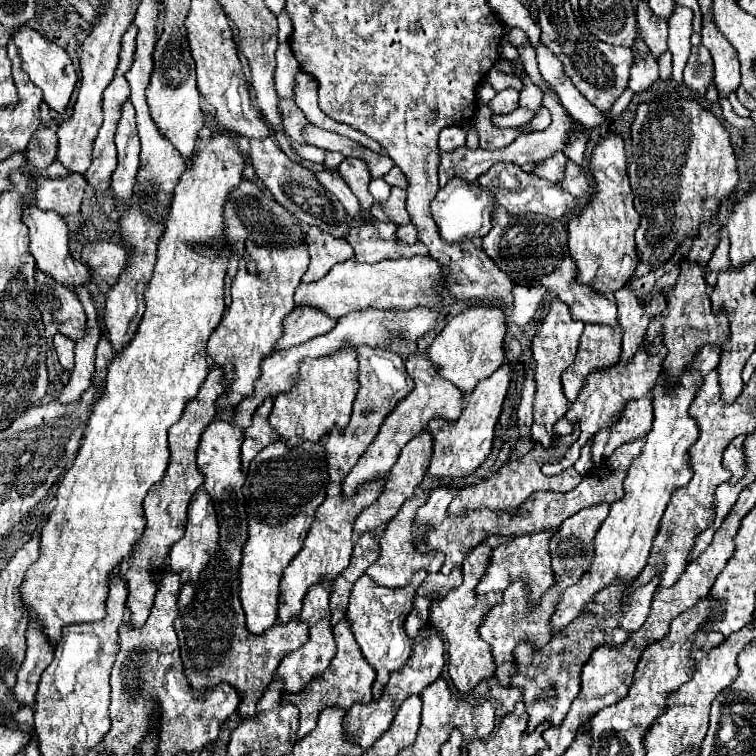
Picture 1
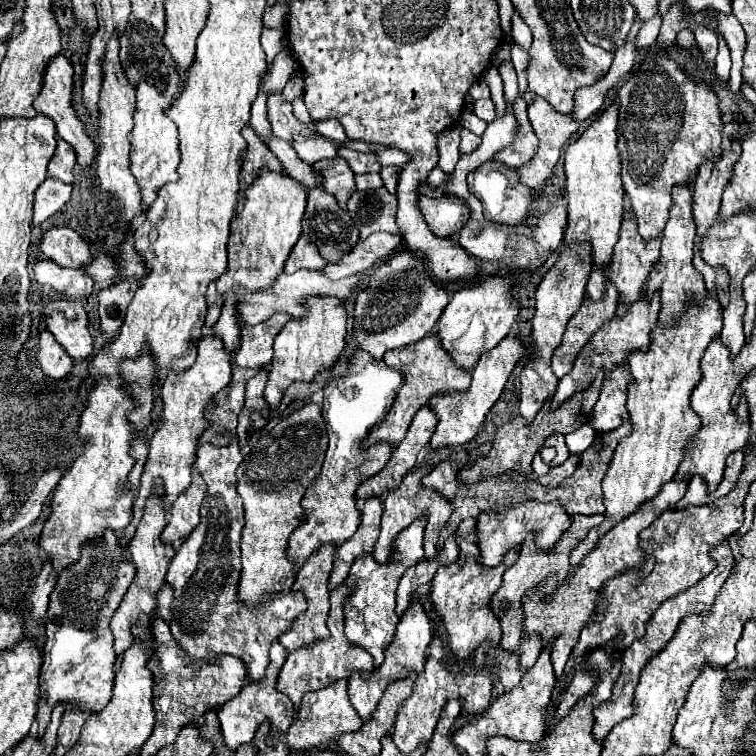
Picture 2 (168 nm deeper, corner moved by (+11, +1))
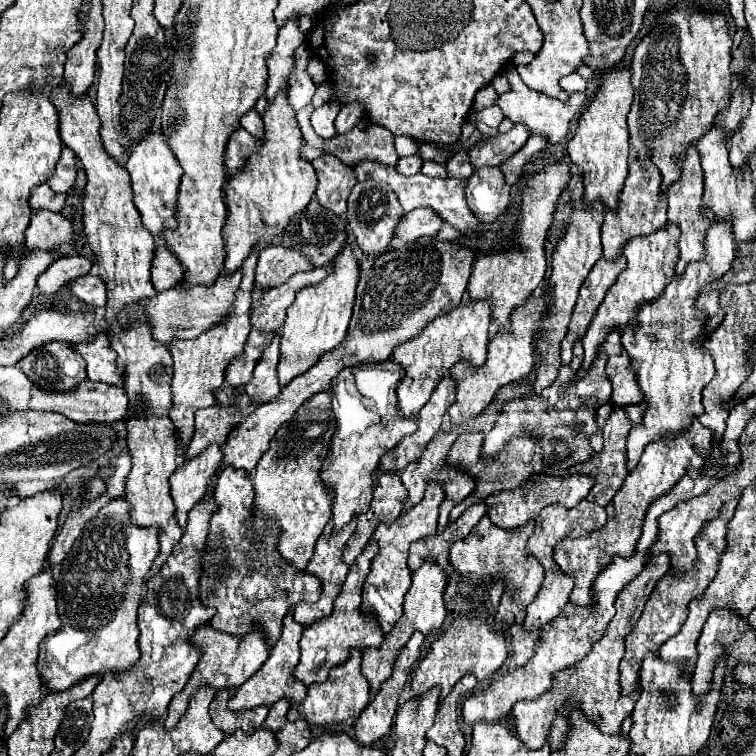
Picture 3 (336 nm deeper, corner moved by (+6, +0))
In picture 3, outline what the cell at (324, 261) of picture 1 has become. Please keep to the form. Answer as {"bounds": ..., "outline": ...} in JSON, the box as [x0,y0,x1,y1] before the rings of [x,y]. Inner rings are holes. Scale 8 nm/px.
{"bounds":[255,245,313,287],"outline":[[[269,245],[259,253],[255,283],[261,283],[261,287],[277,287],[285,283],[293,273],[311,269],[313,263],[301,251]]]}

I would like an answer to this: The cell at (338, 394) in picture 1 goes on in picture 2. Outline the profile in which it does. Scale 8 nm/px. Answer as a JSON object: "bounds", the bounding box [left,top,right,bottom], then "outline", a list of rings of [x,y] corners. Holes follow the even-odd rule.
{"bounds":[264,298,346,410],"outline":[[[308,298],[304,306],[308,306],[308,314],[288,320],[274,338],[274,356],[268,366],[268,384],[264,390],[270,410],[278,408],[284,390],[292,382],[312,382],[320,370],[332,368],[346,346],[346,308],[338,298]]]}

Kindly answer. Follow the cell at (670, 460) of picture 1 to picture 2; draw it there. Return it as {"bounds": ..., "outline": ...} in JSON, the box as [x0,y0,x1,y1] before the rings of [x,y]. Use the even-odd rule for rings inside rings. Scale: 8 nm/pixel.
{"bounds":[570,296,722,574],"outline":[[[712,296],[704,298],[704,306],[698,306],[696,310],[688,310],[676,326],[660,326],[660,322],[652,328],[650,334],[650,346],[648,350],[632,352],[626,360],[628,372],[630,372],[630,384],[628,384],[628,414],[632,422],[632,434],[622,438],[616,446],[614,458],[606,470],[606,476],[602,480],[602,492],[604,492],[604,506],[606,506],[606,520],[600,526],[594,526],[590,534],[572,550],[570,554],[570,574],[576,572],[582,558],[594,550],[596,542],[604,532],[608,532],[612,526],[622,522],[626,516],[630,516],[642,502],[650,500],[658,494],[660,486],[674,478],[678,464],[684,458],[684,448],[690,442],[692,436],[696,436],[700,428],[700,416],[690,406],[690,394],[696,388],[696,382],[700,382],[700,358],[704,356],[708,344],[714,340],[716,334],[722,330],[722,314],[720,314],[720,302]]]}

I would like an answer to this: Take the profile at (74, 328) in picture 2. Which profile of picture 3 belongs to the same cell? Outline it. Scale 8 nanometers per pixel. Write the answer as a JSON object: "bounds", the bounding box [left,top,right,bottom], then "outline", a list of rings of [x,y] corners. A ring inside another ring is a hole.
{"bounds":[71,333,123,385],"outline":[[[97,333],[91,341],[73,343],[71,349],[85,359],[87,379],[103,381],[109,385],[115,385],[121,381],[123,369],[117,365],[115,355],[109,349],[109,339],[105,333]]]}

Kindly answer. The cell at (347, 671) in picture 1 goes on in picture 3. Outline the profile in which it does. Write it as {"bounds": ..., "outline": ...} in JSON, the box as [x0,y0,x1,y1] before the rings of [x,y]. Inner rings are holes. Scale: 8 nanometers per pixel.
{"bounds":[293,541,385,687],"outline":[[[371,541],[365,547],[365,551],[357,557],[355,565],[349,569],[349,575],[347,575],[347,579],[343,583],[343,589],[341,589],[341,593],[335,599],[333,613],[327,619],[321,619],[321,621],[313,623],[311,627],[307,627],[303,631],[303,637],[301,637],[301,661],[295,667],[293,677],[297,681],[301,681],[305,687],[309,687],[313,683],[325,683],[329,671],[333,667],[345,663],[353,649],[357,649],[357,651],[365,651],[369,647],[377,649],[383,643],[385,637],[381,635],[381,629],[377,627],[377,623],[373,623],[373,619],[365,619],[359,613],[361,587],[363,587],[363,583],[365,583],[365,579],[367,579],[367,575],[371,571],[371,559],[375,555],[377,555],[377,543]]]}

